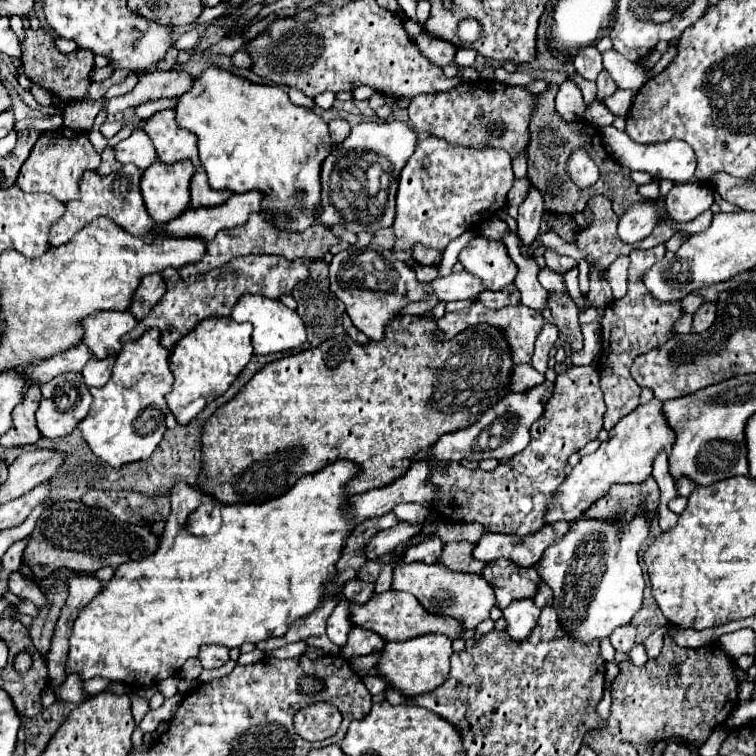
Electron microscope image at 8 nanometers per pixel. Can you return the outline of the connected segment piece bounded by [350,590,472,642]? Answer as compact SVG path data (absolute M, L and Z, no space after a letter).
M388 590L388 592L380 592L374 594L366 604L356 604L350 602L350 618L354 626L372 630L376 634L380 634L384 640L408 640L420 634L432 634L432 632L440 632L454 638L462 638L468 640L472 638L472 630L462 630L462 624L456 622L454 618L442 618L442 616L434 616L428 614L420 602L416 602L416 598L412 594L406 592L396 592L396 590Z

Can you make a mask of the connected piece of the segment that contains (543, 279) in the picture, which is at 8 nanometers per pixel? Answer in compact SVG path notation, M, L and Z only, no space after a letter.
M540 268L540 274L538 274L538 282L550 292L550 290L562 290L566 284L564 284L564 278L556 272L552 272L550 268Z

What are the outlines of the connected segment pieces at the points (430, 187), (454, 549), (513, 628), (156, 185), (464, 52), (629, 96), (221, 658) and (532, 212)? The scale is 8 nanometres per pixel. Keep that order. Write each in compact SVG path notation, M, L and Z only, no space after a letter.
M424 136L416 144L416 152L400 172L400 186L396 194L396 220L392 224L392 230L396 234L394 248L410 252L412 246L418 242L428 248L444 250L450 240L462 236L466 230L476 228L482 220L502 210L506 206L506 194L512 188L512 182L514 182L512 158L504 150L496 148L478 150L478 148L452 146L444 142L444 138Z
M450 542L444 546L438 562L442 566L450 566L450 570L462 570L462 572L482 570L486 564L476 562L472 558L472 548L474 548L474 544L470 544L470 542Z
M532 598L528 600L520 600L520 602L510 602L504 610L502 610L506 622L508 622L508 634L514 640L524 640L532 628L538 622L540 616L540 608L534 604Z
M154 162L142 172L142 198L150 218L166 224L190 208L190 178L194 174L192 162L164 164Z
M460 48L456 52L456 56L454 56L454 62L458 66L472 66L474 58L476 58L476 50L474 48Z
M616 90L612 96L600 100L614 116L620 116L620 118L626 118L630 106L632 106L632 100L634 100L634 90Z
M202 646L198 658L204 668L220 668L230 660L226 646Z
M532 188L528 198L522 202L518 218L516 218L516 222L518 222L518 238L520 238L520 246L524 250L530 248L530 244L538 236L542 212L544 212L544 200L542 200L540 192Z

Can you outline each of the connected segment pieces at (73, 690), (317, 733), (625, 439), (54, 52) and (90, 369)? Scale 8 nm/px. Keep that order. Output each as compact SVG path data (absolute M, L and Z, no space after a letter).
M70 674L70 676L62 682L62 686L54 688L56 700L80 704L82 700L86 700L86 696L84 696L84 692L82 692L82 684L84 684L84 680L82 680L78 674Z
M314 702L296 712L294 730L304 740L318 742L336 734L342 720L342 714L336 706L327 702Z
M654 398L652 402L638 406L610 430L610 438L602 442L594 454L582 456L580 462L572 468L572 472L564 478L564 482L552 496L552 502L548 504L544 524L552 524L558 520L574 522L584 510L588 510L588 506L592 506L592 502L608 494L612 484L644 482L652 472L652 462L656 454L668 444L674 444L674 432L666 424L666 418L662 414L662 402Z
M40 20L38 32L26 32L26 40L20 44L26 78L30 78L34 84L40 84L62 102L84 100L90 88L90 72L94 70L94 54L90 50L76 50L72 54L62 54L54 42L56 42L54 36L48 36L44 32Z
M104 358L104 360L88 360L82 376L88 388L100 388L108 382L110 374L112 374L112 366L114 366L114 358Z

